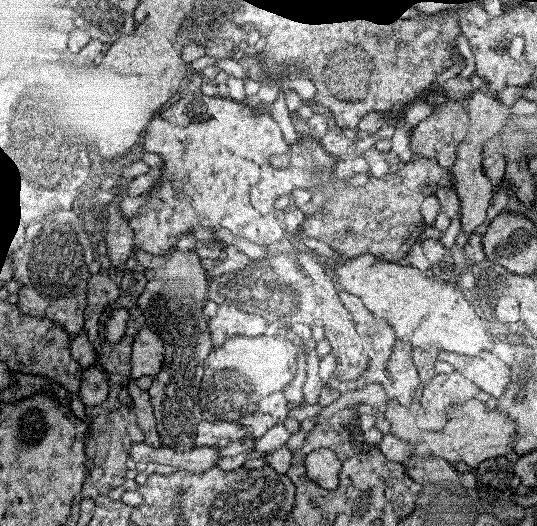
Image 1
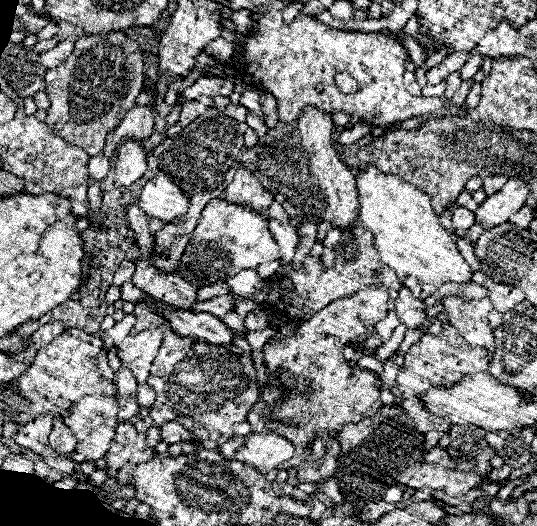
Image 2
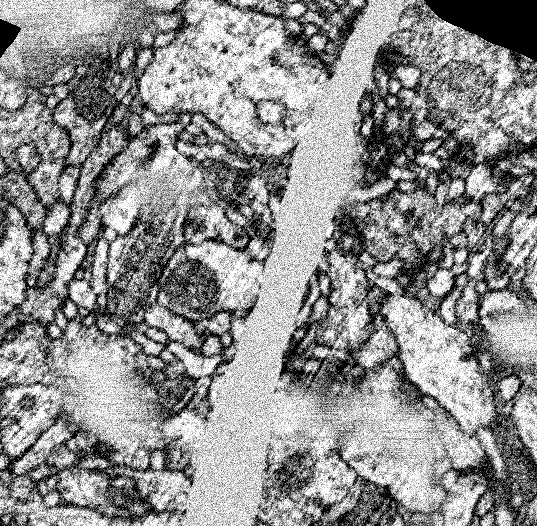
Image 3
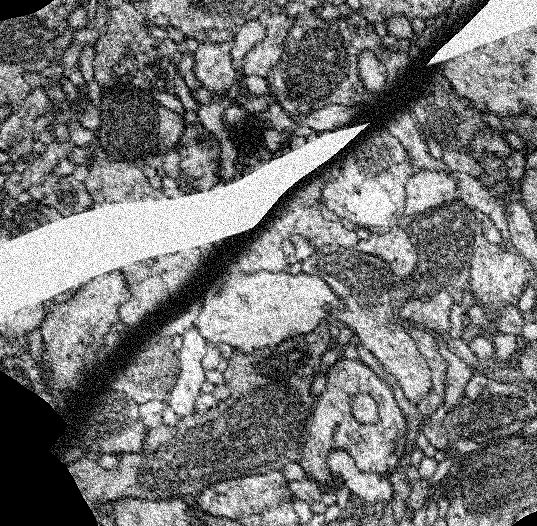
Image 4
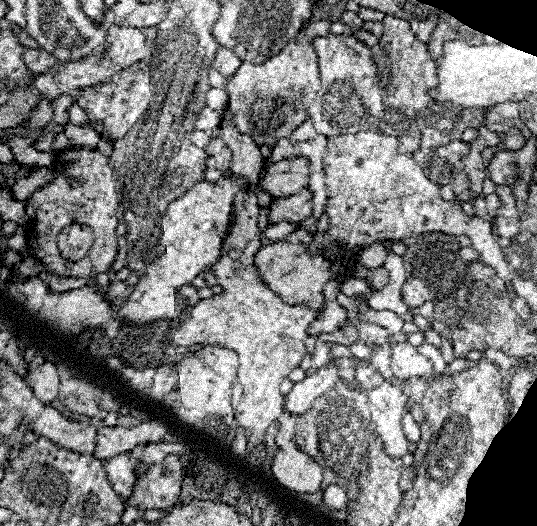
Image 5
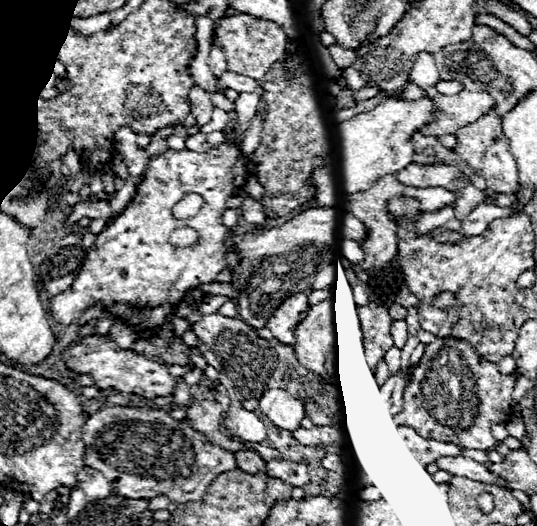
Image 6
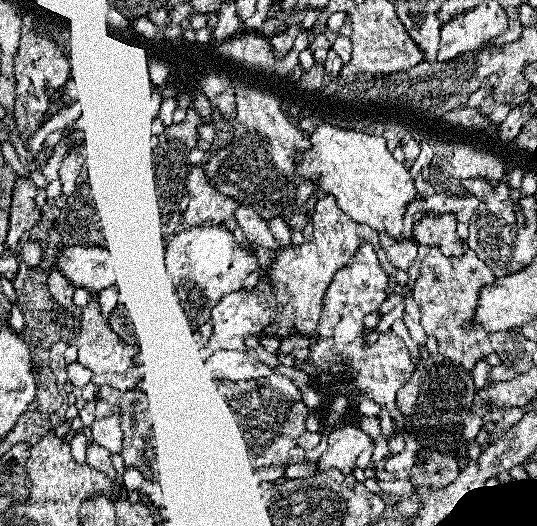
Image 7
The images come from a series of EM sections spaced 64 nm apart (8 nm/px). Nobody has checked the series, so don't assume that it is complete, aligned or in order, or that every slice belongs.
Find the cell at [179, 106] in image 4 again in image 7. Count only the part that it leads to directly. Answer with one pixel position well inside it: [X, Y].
[409, 456]

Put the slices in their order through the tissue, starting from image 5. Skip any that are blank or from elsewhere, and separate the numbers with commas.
5, 4, 7, 2, 6, 1, 3

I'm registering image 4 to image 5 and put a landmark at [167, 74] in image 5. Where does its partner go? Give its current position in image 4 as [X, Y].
[207, 459]

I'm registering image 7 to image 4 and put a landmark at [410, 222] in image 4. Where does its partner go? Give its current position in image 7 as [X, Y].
[177, 219]

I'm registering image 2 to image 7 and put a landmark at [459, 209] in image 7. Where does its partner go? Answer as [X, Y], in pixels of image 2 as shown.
[497, 295]

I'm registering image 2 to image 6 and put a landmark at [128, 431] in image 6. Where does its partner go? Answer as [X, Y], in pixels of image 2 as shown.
[113, 67]

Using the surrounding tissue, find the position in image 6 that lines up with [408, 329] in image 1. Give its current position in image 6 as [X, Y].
[388, 159]

